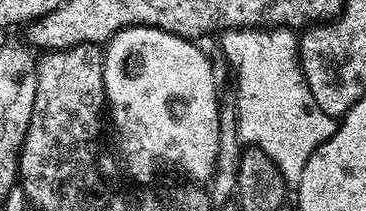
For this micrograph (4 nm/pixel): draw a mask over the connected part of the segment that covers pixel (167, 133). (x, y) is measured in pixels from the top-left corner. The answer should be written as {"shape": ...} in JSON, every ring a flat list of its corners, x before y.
{"shape":[[136,26,123,28,117,35,112,36,105,45,103,52,103,95,106,107,111,112,111,124,115,127,115,140,119,143,119,156,123,159,123,168,139,184,147,184,154,176,162,172,180,172,191,182,203,182,215,172,219,164,219,92,215,89,215,72,211,69,211,60,198,48,194,39,178,36,160,28,145,28]]}

